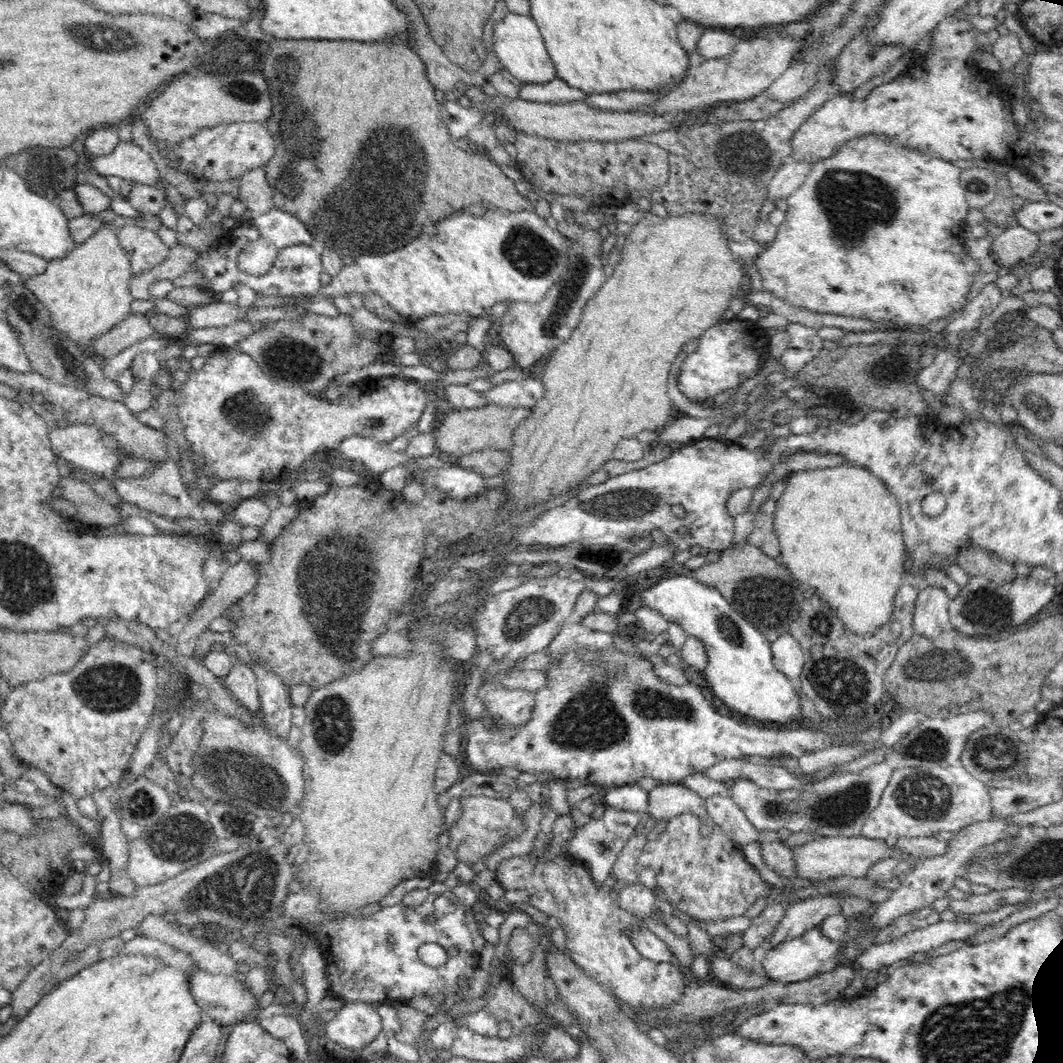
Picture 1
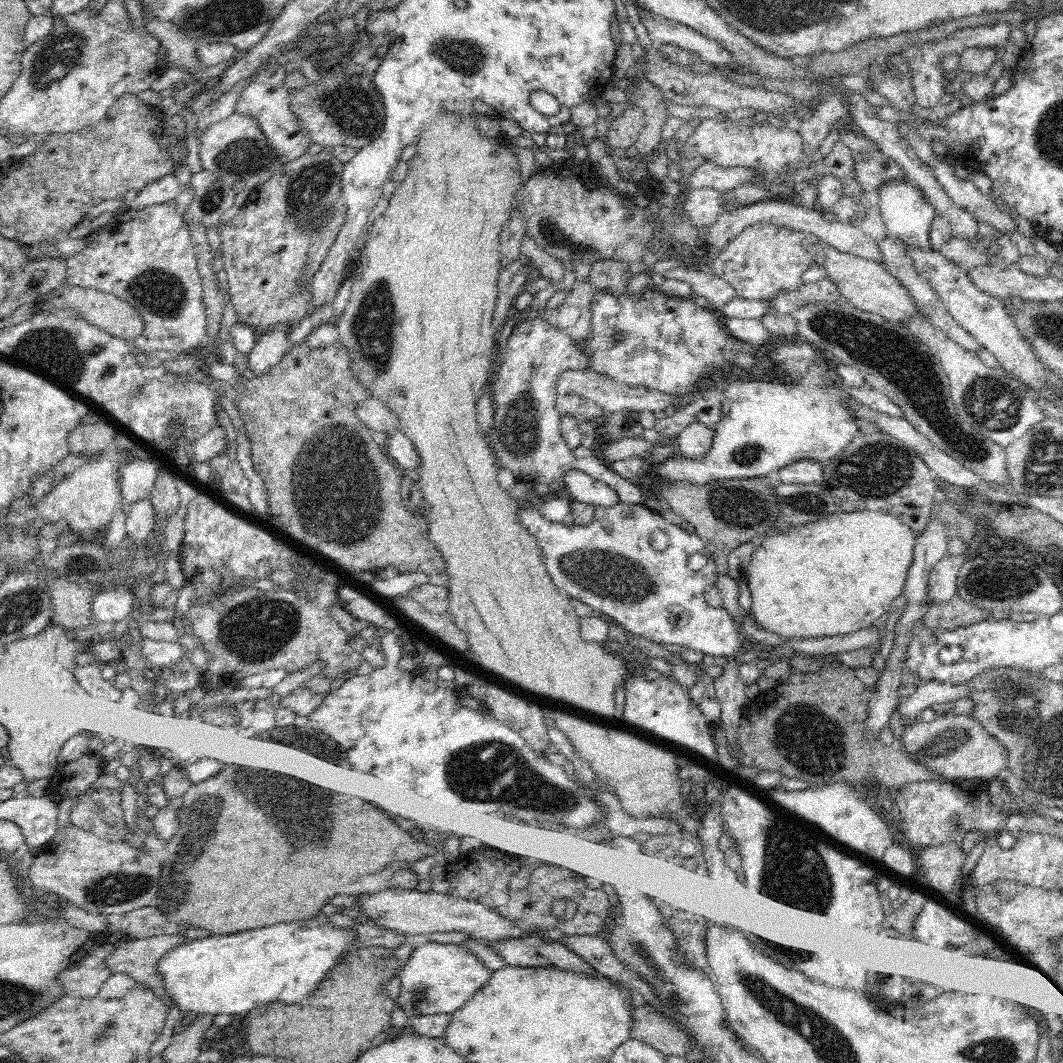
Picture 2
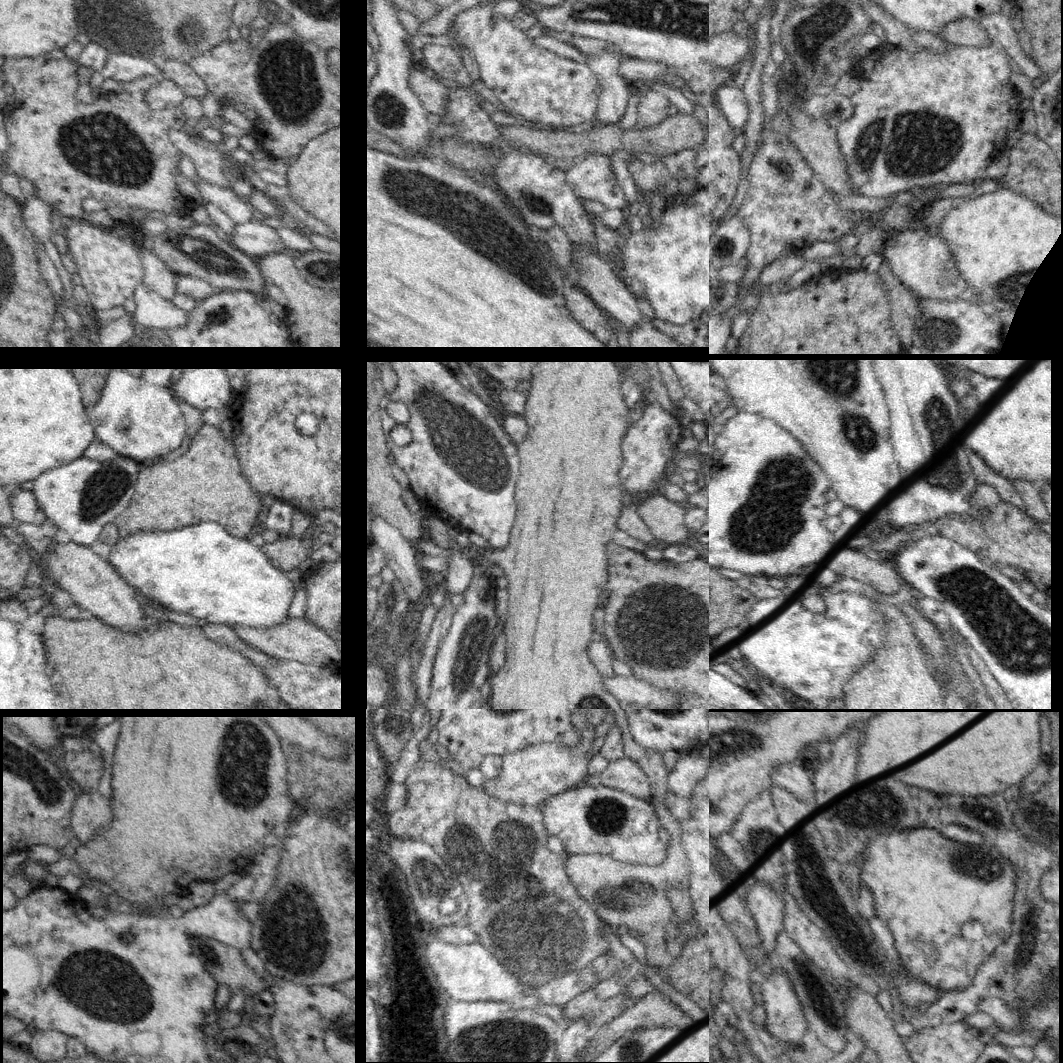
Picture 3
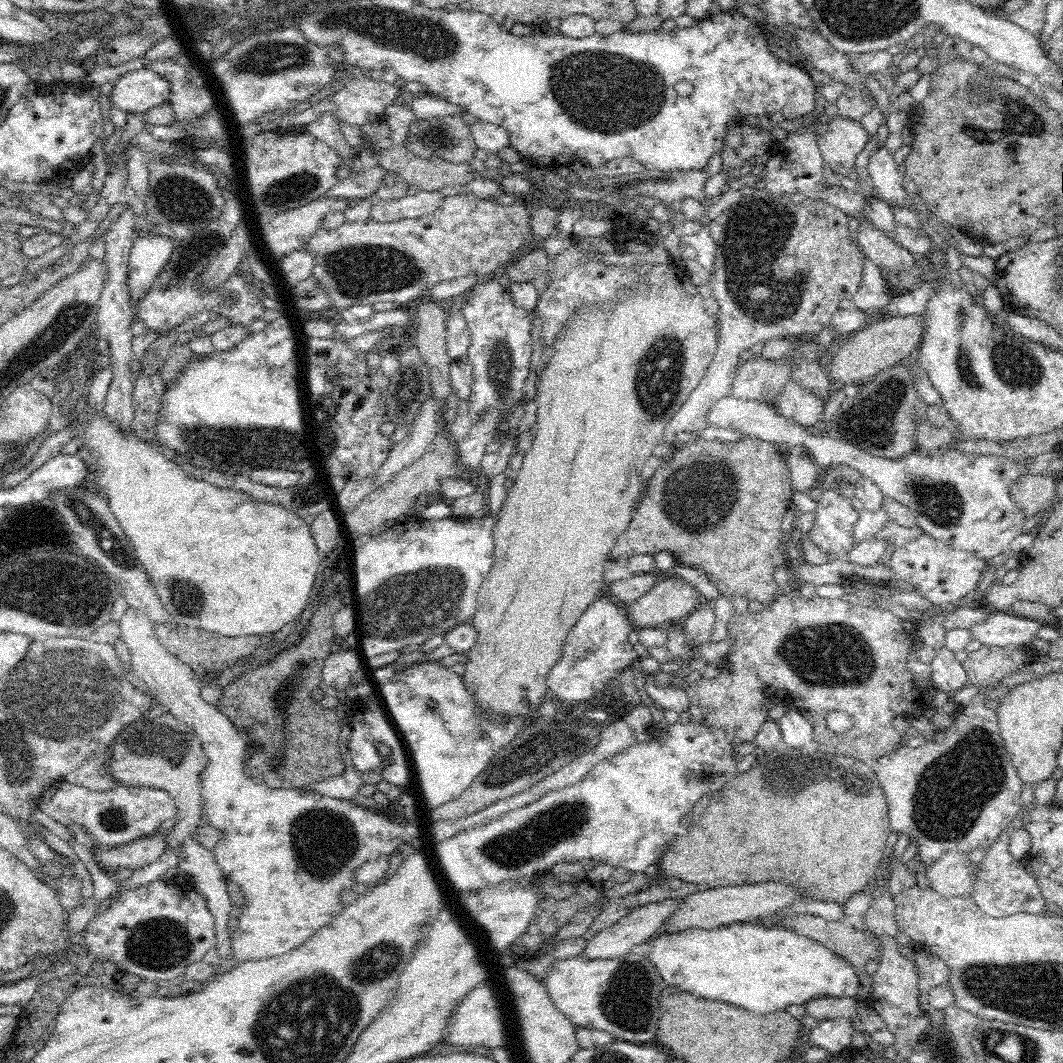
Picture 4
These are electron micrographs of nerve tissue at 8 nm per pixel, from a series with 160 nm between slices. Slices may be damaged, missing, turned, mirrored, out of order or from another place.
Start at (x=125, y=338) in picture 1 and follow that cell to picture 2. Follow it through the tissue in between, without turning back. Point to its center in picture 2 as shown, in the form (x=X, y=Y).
(x=73, y=607)

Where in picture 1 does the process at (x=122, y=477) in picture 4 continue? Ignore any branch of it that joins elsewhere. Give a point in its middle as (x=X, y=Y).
(x=835, y=528)

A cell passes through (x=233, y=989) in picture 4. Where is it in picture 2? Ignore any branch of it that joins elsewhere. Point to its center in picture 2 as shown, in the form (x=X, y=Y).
(x=840, y=1055)

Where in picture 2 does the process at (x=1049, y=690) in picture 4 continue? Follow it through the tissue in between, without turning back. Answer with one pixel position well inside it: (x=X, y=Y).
(x=38, y=674)

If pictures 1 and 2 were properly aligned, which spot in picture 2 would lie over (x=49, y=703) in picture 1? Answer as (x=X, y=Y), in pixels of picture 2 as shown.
(x=102, y=269)

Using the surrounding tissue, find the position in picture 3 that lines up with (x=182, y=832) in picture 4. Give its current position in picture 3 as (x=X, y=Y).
(x=673, y=816)

